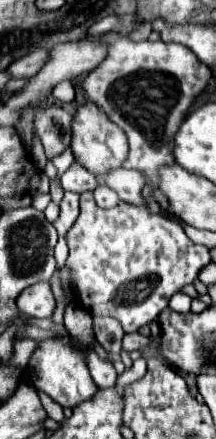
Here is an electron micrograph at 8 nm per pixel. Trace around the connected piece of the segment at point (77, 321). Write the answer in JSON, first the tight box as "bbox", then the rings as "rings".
{"bbox":[65,304,93,348],"rings":[[[67,304],[65,306],[65,328],[75,342],[91,348],[93,330],[91,330],[91,314],[87,310],[81,310],[79,306]]]}

